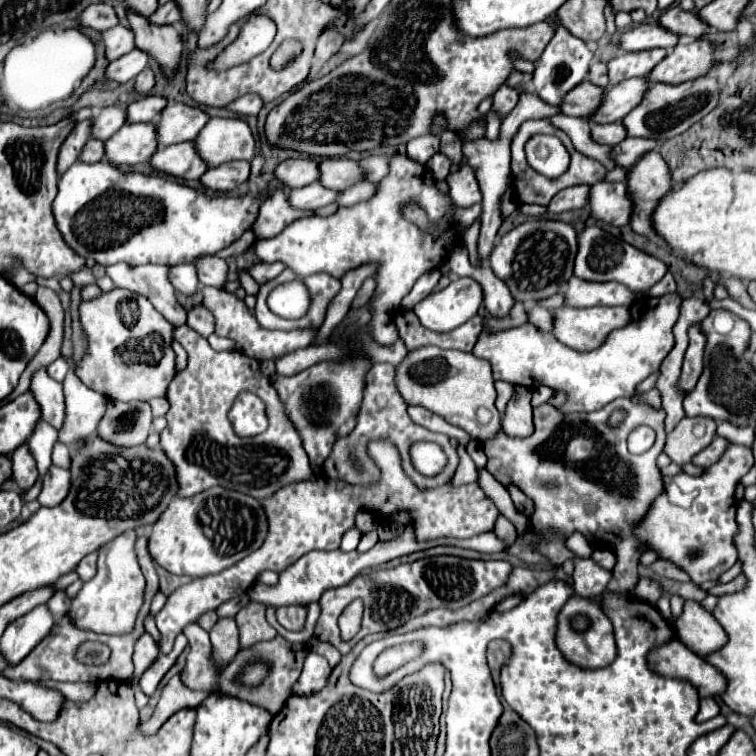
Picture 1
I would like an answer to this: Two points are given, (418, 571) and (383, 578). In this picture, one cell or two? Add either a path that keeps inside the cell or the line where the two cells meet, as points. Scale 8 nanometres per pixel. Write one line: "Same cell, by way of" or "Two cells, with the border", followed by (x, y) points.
Same cell, by way of (416, 573)

